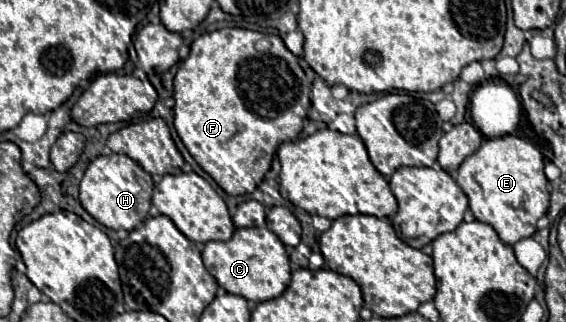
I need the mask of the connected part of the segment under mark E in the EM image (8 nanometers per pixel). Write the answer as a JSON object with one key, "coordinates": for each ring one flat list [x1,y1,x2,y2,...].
{"coordinates":[[518,136,486,138,480,150,462,162,456,182,468,196,476,220,490,224,500,240,510,246,532,236,538,218,548,212,550,182,544,174,544,158,536,146]]}

